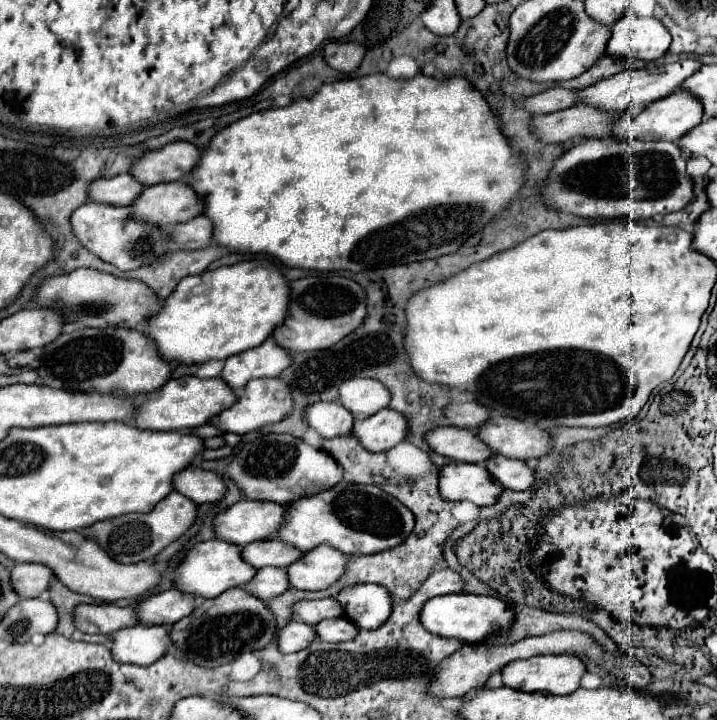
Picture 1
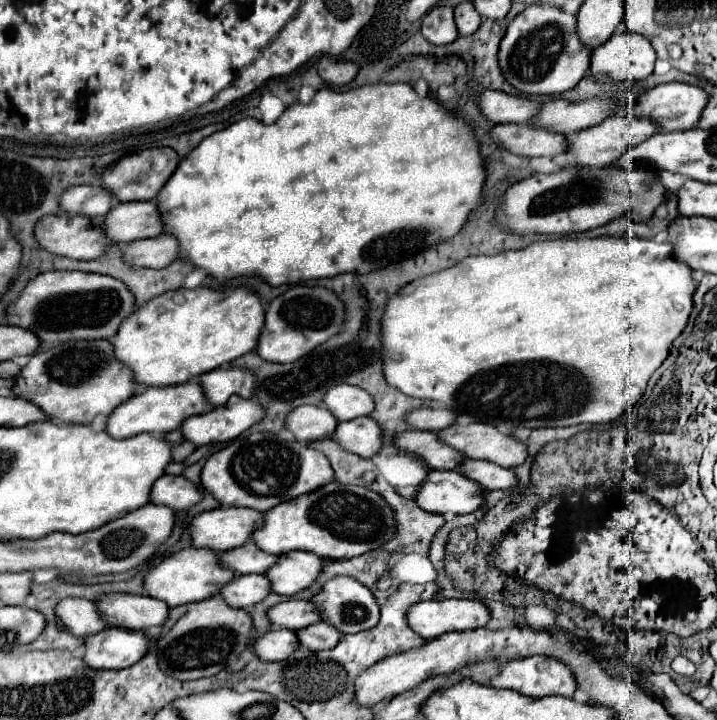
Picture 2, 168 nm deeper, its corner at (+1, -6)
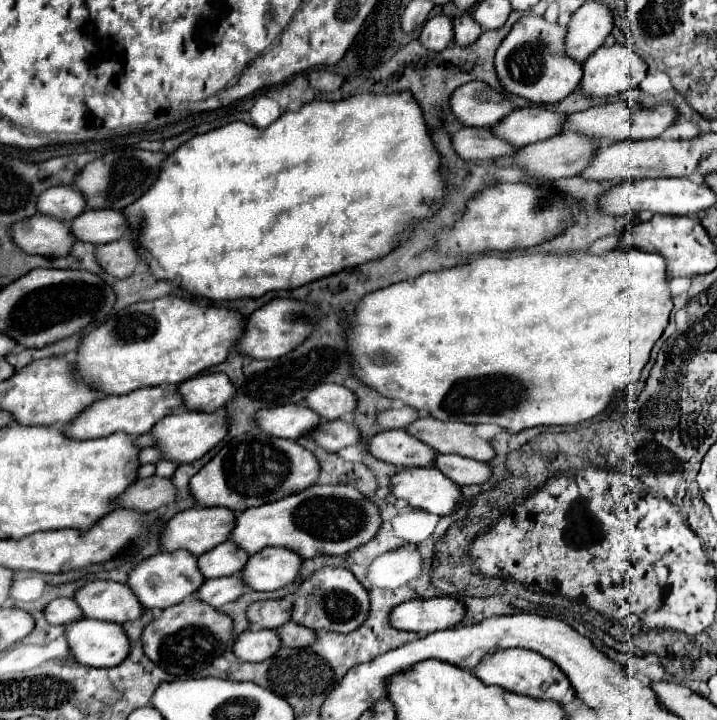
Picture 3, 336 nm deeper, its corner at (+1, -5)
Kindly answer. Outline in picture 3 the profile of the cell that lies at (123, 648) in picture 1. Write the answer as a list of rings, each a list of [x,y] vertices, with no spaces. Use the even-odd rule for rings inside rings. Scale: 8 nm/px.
[[[83,618],[67,628],[67,642],[73,656],[93,668],[121,664],[131,650],[131,642],[121,624]]]

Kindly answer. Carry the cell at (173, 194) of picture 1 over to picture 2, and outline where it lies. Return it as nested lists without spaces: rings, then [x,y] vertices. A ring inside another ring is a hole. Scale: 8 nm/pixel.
[[[155,201],[119,203],[101,219],[107,239],[113,243],[129,243],[147,237],[159,237],[163,233],[163,221]]]

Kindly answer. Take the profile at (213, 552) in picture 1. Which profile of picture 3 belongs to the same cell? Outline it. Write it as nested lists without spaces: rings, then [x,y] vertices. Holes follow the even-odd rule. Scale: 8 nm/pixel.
[[[175,550],[175,552],[159,552],[147,560],[143,560],[127,580],[127,586],[135,592],[139,602],[145,608],[169,608],[185,598],[193,596],[195,590],[205,582],[205,576],[201,574],[197,566],[197,556],[189,554],[187,550]]]

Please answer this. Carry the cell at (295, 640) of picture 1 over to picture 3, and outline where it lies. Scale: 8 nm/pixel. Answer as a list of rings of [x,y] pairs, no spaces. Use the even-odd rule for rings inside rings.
[[[245,630],[233,644],[233,652],[243,662],[263,662],[281,648],[277,630]]]

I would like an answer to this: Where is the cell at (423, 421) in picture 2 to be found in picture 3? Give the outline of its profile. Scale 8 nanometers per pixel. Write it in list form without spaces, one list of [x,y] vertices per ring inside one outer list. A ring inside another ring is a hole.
[[[401,406],[401,408],[385,410],[383,414],[379,414],[377,422],[379,422],[381,430],[391,430],[391,428],[405,428],[405,426],[413,424],[417,418],[419,418],[417,410],[413,410],[411,406]]]

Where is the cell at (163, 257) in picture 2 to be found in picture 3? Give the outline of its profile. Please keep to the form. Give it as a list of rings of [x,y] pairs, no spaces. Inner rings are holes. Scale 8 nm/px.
[[[121,238],[119,242],[109,242],[107,246],[99,246],[97,254],[99,254],[99,264],[117,278],[127,278],[135,270],[145,266],[145,262],[139,258],[135,250],[135,244],[127,238]]]

